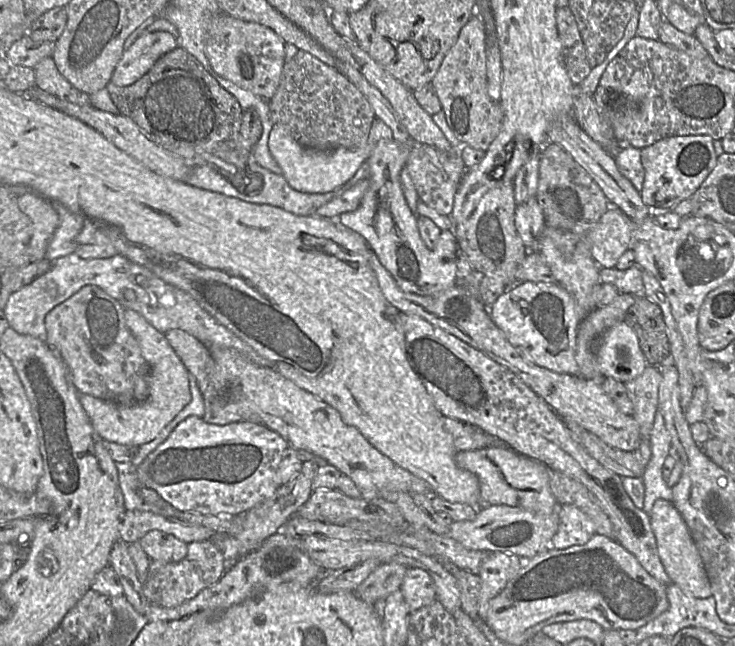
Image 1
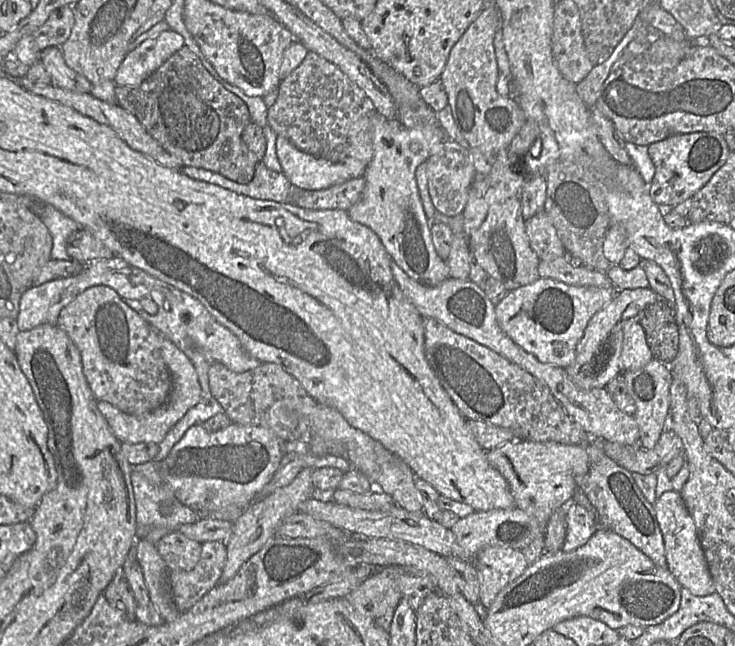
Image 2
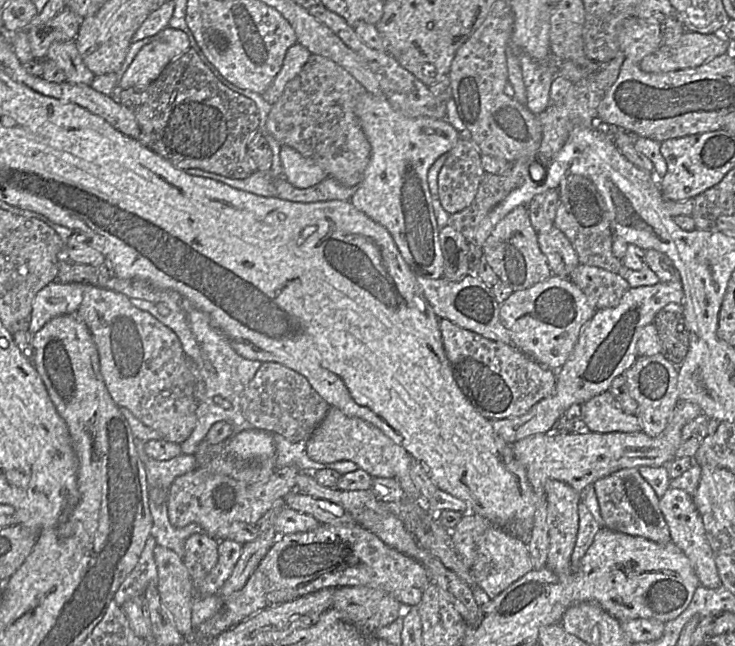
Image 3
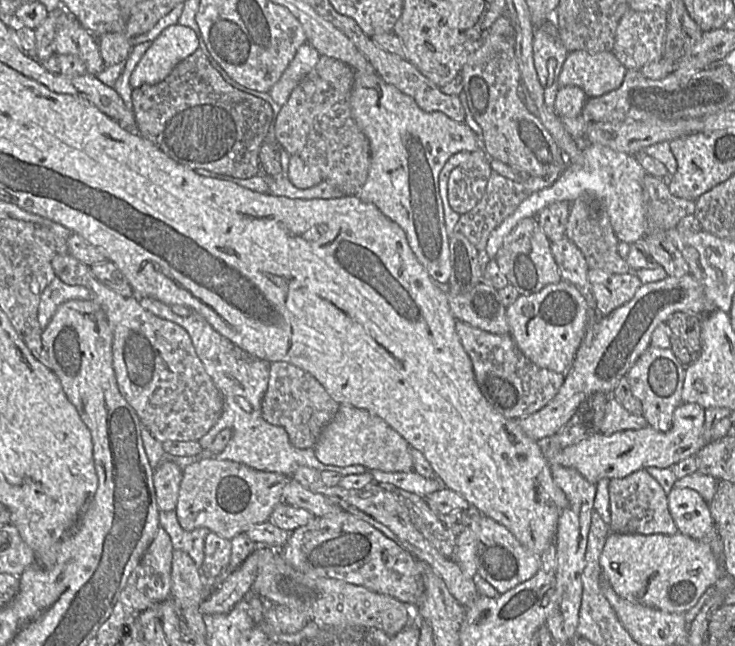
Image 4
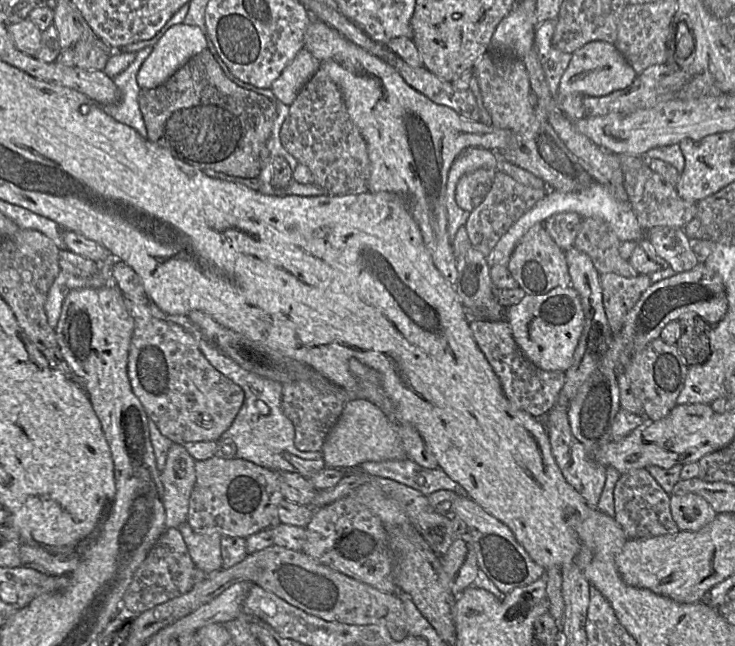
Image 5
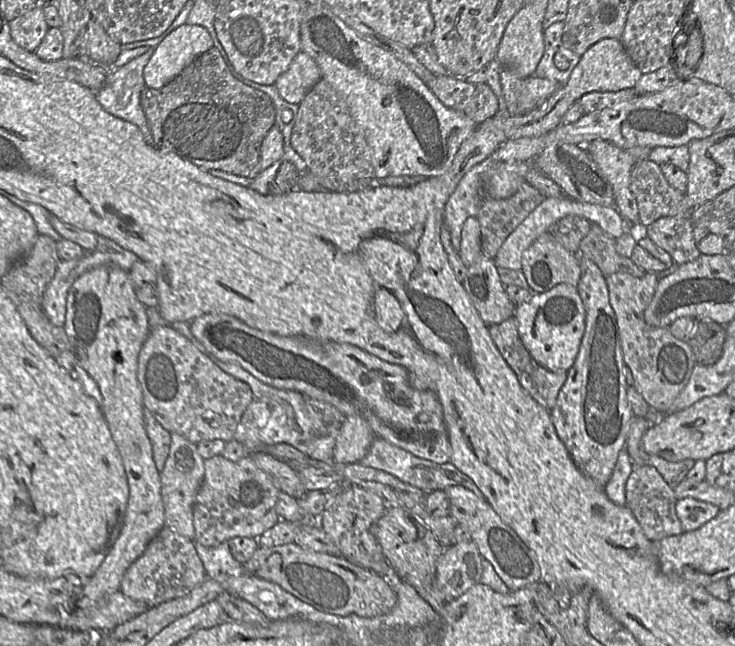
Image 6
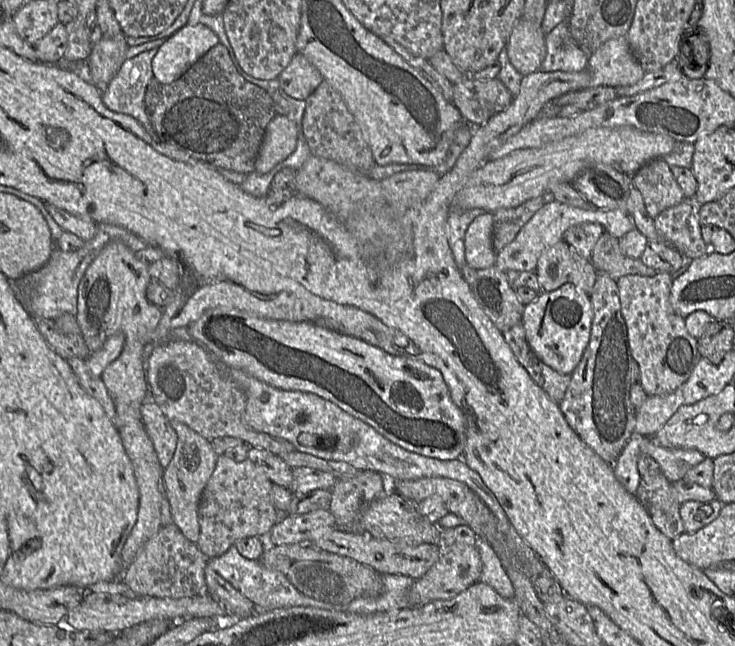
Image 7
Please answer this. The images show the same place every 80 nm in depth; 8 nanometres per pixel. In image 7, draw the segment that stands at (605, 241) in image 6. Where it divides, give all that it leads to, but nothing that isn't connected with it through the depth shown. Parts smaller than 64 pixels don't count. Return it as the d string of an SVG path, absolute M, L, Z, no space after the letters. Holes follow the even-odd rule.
M606 231L596 242L590 261L598 271L607 273L615 281L626 275L654 276L660 272L646 266L640 258L635 259L623 254L619 239Z

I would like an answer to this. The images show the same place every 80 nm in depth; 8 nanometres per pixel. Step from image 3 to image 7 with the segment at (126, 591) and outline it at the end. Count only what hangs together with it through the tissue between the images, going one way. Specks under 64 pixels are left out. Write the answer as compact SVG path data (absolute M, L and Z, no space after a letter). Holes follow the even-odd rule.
M170 524L162 527L144 545L136 559L121 574L120 580L140 595L173 599L192 597L206 591L205 566L206 558L203 556L201 550L195 543L186 539L174 524Z

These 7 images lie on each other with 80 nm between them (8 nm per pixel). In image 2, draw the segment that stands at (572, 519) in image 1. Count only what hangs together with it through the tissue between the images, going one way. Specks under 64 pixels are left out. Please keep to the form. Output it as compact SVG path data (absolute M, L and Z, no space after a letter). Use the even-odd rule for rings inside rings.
M570 502L566 508L566 537L562 551L570 552L583 546L600 527L592 510Z

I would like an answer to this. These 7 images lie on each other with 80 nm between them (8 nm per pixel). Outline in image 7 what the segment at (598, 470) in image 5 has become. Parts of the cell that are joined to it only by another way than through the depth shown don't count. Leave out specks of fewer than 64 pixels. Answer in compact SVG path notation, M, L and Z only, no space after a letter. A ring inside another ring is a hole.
M598 271L596 282L589 294L593 307L590 339L582 358L572 372L569 386L559 408L569 426L604 461L614 464L622 449L635 435L636 409L630 401L632 372L638 368L629 345L626 322L621 313L621 305L616 281L607 273Z

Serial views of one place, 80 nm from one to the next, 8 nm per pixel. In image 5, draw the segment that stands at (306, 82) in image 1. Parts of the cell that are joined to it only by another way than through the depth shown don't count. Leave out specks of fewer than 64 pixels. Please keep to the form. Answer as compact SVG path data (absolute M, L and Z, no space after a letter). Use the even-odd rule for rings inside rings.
M319 68L289 105L281 130L283 147L306 166L315 184L328 194L349 195L367 191L370 161L367 145L347 112L338 86Z

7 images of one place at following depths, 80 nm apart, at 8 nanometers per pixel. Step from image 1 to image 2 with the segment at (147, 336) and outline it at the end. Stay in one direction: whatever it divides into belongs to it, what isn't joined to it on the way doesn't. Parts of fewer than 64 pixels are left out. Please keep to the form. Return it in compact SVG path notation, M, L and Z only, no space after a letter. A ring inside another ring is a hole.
M160 332L161 356L171 374L171 390L164 405L144 415L132 415L105 401L98 401L97 407L107 420L113 434L122 443L159 443L175 424L194 407L202 395L195 366L185 353Z

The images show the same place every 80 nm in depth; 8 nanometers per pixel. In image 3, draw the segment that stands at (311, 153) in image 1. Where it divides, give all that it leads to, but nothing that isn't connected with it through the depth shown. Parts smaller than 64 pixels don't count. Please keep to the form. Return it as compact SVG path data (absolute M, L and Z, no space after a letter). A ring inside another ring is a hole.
M287 145L281 146L280 159L283 166L283 177L296 188L311 188L328 177L318 163L304 157Z

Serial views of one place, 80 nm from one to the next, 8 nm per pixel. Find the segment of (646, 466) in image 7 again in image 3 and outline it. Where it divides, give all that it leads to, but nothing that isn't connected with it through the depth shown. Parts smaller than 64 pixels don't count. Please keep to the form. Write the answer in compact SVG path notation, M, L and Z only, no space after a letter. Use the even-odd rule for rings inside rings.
M637 468L618 470L595 481L592 487L599 504L603 528L661 544L670 541L669 528L659 508L659 498Z

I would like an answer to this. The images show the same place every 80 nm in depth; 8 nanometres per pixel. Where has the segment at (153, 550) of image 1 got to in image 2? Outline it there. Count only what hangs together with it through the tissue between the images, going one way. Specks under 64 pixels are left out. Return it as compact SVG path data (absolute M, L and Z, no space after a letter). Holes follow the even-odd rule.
M178 532L161 537L155 546L168 570L192 570L198 563L202 544Z

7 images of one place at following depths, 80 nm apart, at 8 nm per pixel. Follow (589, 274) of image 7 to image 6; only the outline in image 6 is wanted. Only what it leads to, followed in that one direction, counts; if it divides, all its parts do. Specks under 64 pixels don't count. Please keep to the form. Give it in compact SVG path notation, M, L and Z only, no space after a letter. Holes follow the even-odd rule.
M550 231L541 234L522 253L520 271L529 290L545 293L563 283L577 288L581 277L578 255L569 252Z

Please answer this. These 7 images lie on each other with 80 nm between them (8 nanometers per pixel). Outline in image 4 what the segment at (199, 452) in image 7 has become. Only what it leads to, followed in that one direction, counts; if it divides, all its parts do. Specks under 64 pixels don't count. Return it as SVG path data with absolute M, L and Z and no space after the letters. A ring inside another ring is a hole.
M166 458L154 470L153 484L160 511L175 511L182 477L183 469L171 458Z

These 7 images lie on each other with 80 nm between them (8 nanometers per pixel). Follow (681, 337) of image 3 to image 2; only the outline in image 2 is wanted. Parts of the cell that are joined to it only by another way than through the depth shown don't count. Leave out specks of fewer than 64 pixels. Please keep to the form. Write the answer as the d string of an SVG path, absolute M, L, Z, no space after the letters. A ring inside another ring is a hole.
M660 299L641 312L637 323L644 330L652 358L663 364L672 363L679 351L679 330L673 306Z

